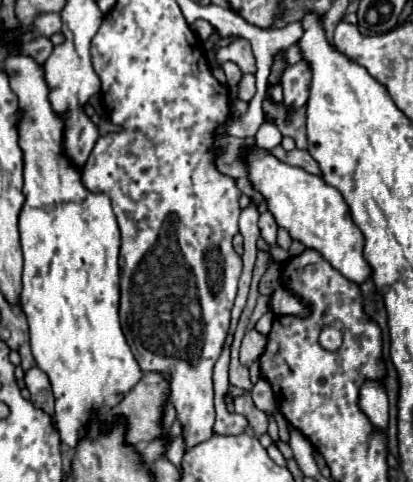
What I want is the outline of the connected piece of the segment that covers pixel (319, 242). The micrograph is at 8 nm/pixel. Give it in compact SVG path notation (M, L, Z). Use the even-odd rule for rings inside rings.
M254 147L248 155L248 177L262 193L262 197L268 201L268 209L276 217L278 227L284 227L290 231L292 239L302 241L306 247L316 249L322 253L322 257L336 267L346 279L354 283L364 283L372 279L372 269L362 257L362 233L354 225L350 207L344 201L342 193L328 185L322 177L310 175L300 167L284 165L276 157L272 157L266 149Z

